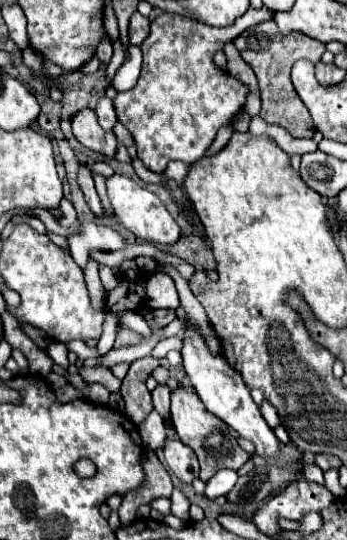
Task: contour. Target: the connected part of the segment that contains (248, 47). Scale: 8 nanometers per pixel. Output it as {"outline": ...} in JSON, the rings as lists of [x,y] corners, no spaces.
{"outline":[[[265,21],[259,23],[255,27],[251,27],[249,31],[241,33],[239,39],[233,41],[237,51],[241,53],[243,61],[255,71],[257,81],[259,81],[259,89],[261,89],[261,117],[273,125],[281,125],[285,127],[293,137],[307,137],[311,139],[315,135],[315,125],[313,119],[307,111],[307,107],[303,105],[303,101],[299,99],[299,95],[293,89],[293,83],[289,79],[289,71],[293,67],[293,63],[297,59],[309,59],[313,63],[321,61],[321,55],[325,53],[325,45],[321,41],[315,41],[307,35],[287,35],[287,37],[279,37],[277,35],[277,27],[275,21]]]}

